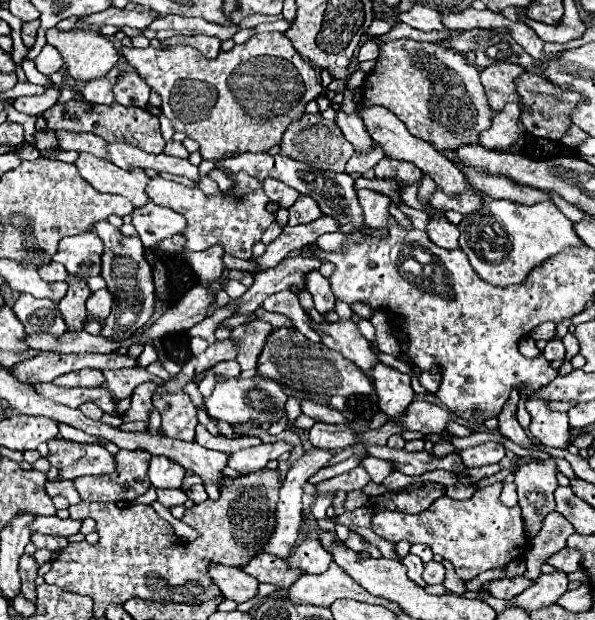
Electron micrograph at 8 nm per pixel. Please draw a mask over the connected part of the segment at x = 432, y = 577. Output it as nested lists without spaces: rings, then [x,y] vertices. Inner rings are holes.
[[[428,562],[426,564],[426,568],[424,568],[424,574],[422,574],[422,578],[424,578],[424,582],[426,584],[442,584],[444,582],[444,566],[442,566],[442,562]]]

